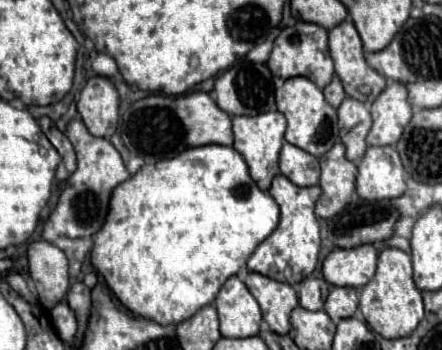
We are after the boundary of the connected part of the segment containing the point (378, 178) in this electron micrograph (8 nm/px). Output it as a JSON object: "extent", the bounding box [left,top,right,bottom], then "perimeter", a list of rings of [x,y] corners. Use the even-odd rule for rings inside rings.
{"extent":[357,147,407,201],"perimeter":[[[369,147],[359,161],[357,193],[369,201],[395,199],[407,189],[405,169],[395,147]]]}

